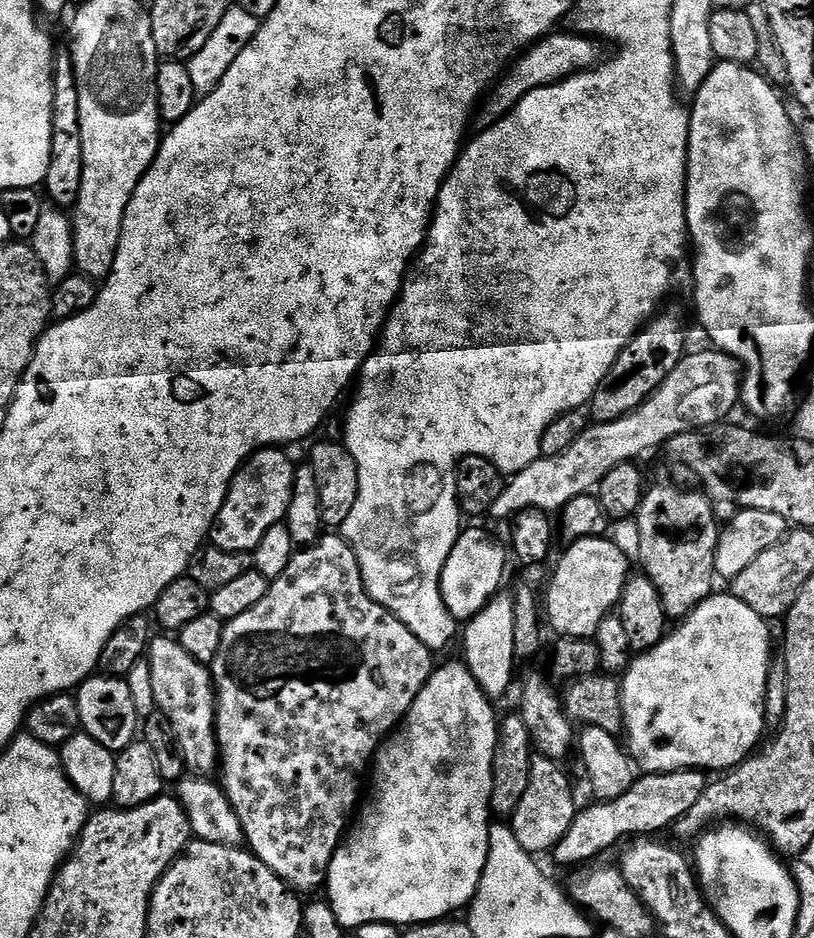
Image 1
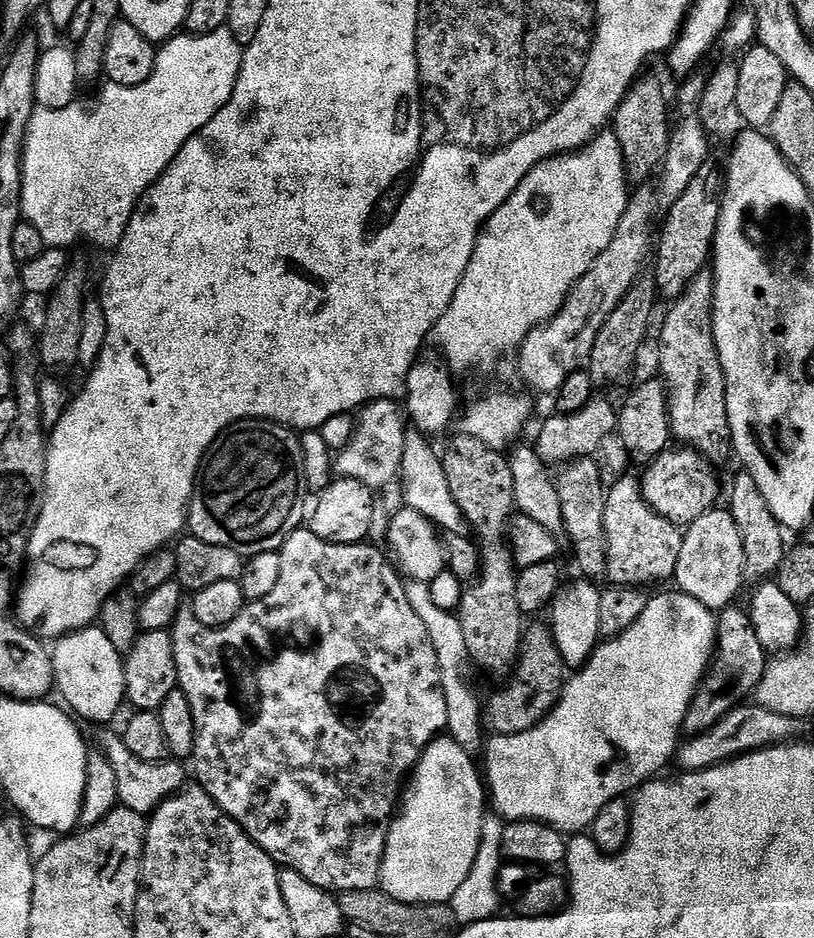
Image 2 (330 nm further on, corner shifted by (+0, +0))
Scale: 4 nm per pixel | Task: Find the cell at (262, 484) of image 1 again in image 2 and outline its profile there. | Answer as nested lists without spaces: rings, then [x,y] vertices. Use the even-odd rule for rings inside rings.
[[[250,420],[233,427],[203,465],[198,487],[192,494],[186,528],[202,542],[235,548],[248,556],[279,552],[305,523],[304,496],[300,436],[270,420]]]

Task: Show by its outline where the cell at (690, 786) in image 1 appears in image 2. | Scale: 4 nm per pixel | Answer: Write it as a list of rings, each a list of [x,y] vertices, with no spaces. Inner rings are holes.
[[[729,606],[719,613],[716,621],[716,647],[707,672],[694,698],[688,707],[682,729],[685,737],[691,738],[708,732],[726,714],[741,707],[744,700],[755,693],[758,682],[762,682],[762,674],[766,674],[770,653],[758,642],[758,630],[754,626],[751,615],[737,606]]]

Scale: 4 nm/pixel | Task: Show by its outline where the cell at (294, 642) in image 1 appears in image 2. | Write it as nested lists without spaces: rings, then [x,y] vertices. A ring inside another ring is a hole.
[[[301,526],[279,554],[282,558],[282,575],[278,577],[278,586],[274,586],[273,592],[266,594],[266,598],[251,601],[240,611],[238,618],[234,618],[234,622],[225,628],[207,628],[198,622],[191,607],[184,606],[170,629],[180,679],[178,688],[186,694],[196,723],[196,749],[191,759],[196,760],[199,787],[206,789],[218,807],[240,823],[244,833],[262,850],[266,850],[266,854],[270,854],[281,869],[294,870],[314,886],[325,888],[333,894],[370,890],[380,883],[388,828],[397,811],[402,789],[426,746],[448,727],[438,654],[426,630],[426,622],[422,622],[414,606],[410,606],[408,589],[401,573],[390,560],[388,565],[387,558],[372,542],[335,544],[318,538],[311,527]]]

